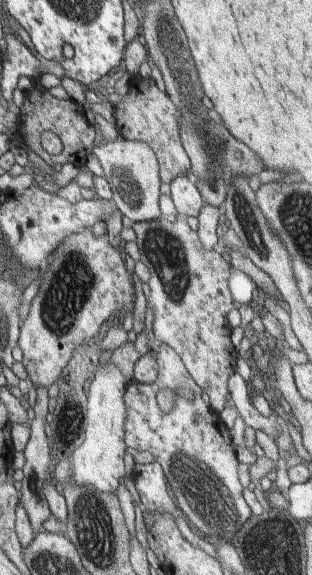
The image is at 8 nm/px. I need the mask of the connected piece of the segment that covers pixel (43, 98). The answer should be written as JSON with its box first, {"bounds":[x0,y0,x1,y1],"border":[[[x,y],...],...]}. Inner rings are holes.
{"bounds":[17,85,96,167],"border":[[[37,85],[32,91],[24,93],[25,98],[20,109],[20,129],[17,131],[17,140],[22,147],[30,149],[37,153],[50,165],[64,165],[64,163],[73,163],[76,167],[84,166],[86,157],[92,153],[96,141],[96,125],[90,125],[84,116],[85,110],[82,104],[74,100],[59,100],[52,96],[48,90]],[[43,131],[52,131],[60,137],[63,143],[63,150],[57,156],[49,155],[40,144],[40,135]]]}

